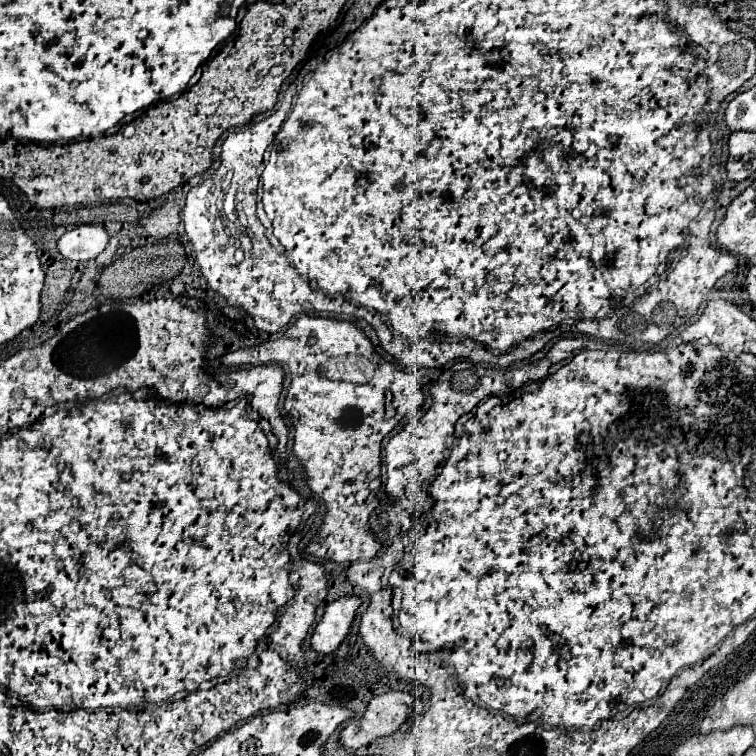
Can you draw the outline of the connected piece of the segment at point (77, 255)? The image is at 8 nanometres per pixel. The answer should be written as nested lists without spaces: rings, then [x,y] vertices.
[[[82,224],[58,240],[58,250],[66,260],[88,262],[108,246],[110,234],[100,224]]]

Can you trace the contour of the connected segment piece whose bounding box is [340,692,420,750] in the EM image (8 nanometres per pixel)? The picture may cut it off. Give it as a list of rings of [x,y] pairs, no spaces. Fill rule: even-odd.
[[[386,692],[386,694],[372,698],[366,714],[360,720],[352,720],[346,724],[346,728],[340,734],[340,744],[348,750],[358,750],[360,746],[370,744],[376,738],[396,732],[418,710],[418,704],[420,704],[420,700],[416,696],[412,696],[410,692]]]

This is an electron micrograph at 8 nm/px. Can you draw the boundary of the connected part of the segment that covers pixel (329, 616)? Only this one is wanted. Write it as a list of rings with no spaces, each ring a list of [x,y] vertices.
[[[342,596],[332,604],[328,604],[322,622],[314,628],[310,640],[312,648],[320,654],[330,654],[338,650],[342,640],[350,634],[350,626],[354,622],[360,604],[362,600],[358,596]]]

